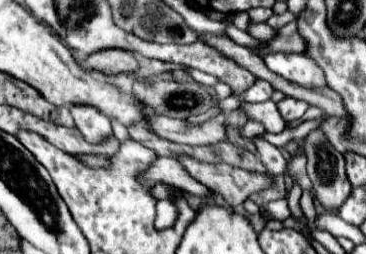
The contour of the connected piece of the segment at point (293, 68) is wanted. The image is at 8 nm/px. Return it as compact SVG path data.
M282 52L270 54L270 70L300 86L308 88L326 86L322 68L306 54L282 54Z

